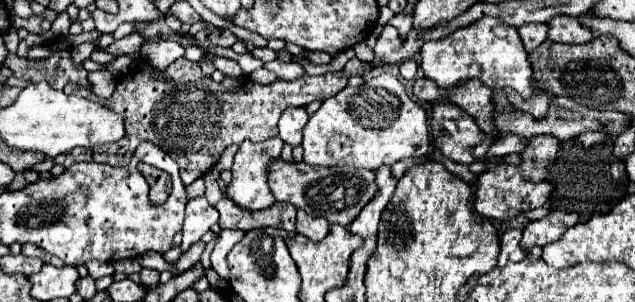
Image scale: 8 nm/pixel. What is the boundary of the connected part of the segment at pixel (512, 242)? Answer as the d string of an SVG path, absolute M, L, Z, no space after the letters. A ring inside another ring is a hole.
M509 229L501 235L501 253L499 253L499 261L497 261L497 267L505 267L507 263L511 261L521 261L523 257L542 256L542 248L539 246L533 247L529 251L523 251L519 247L519 241L521 241L521 231L519 229Z

